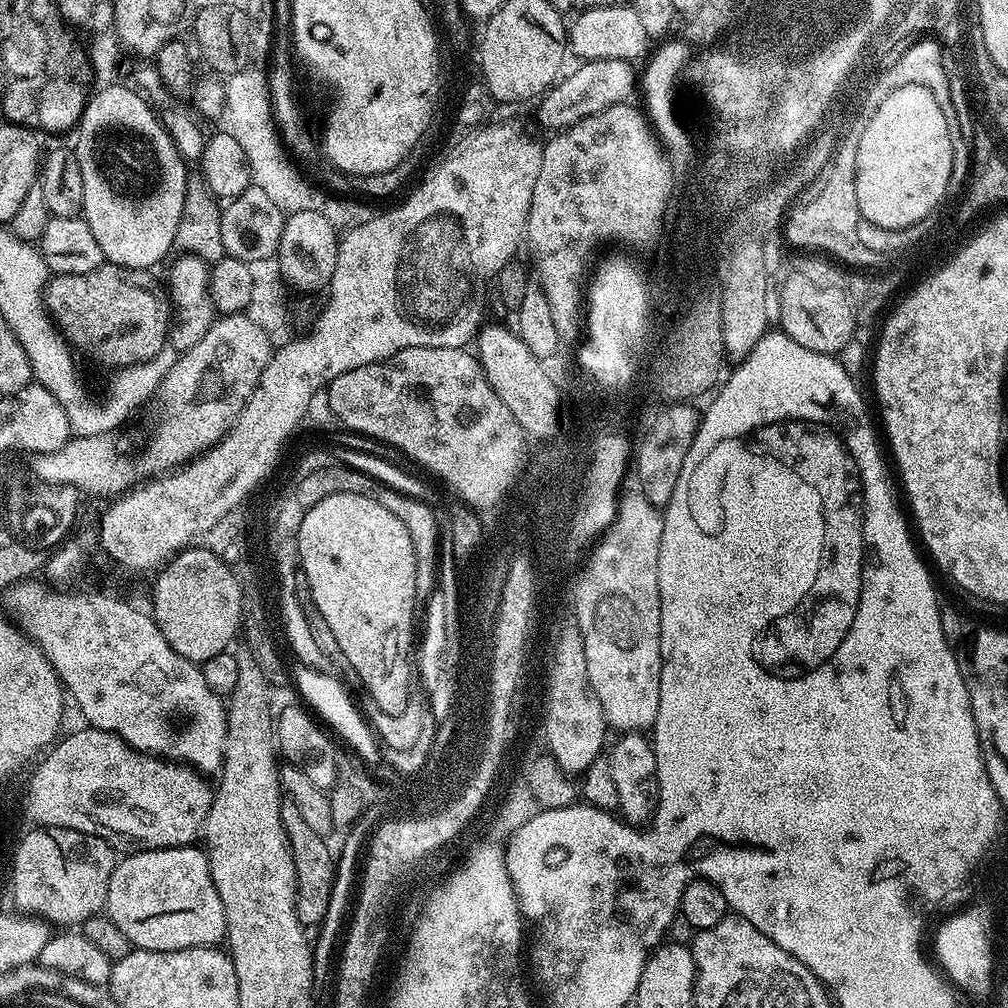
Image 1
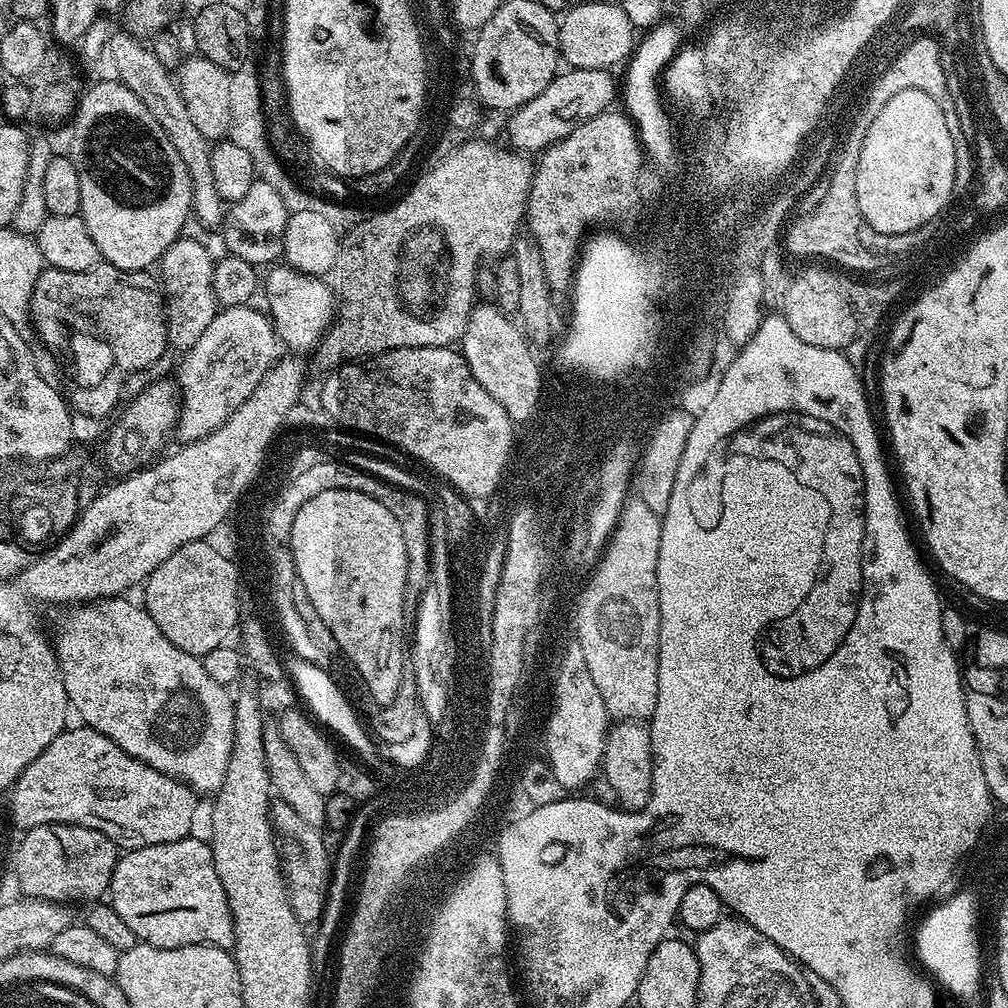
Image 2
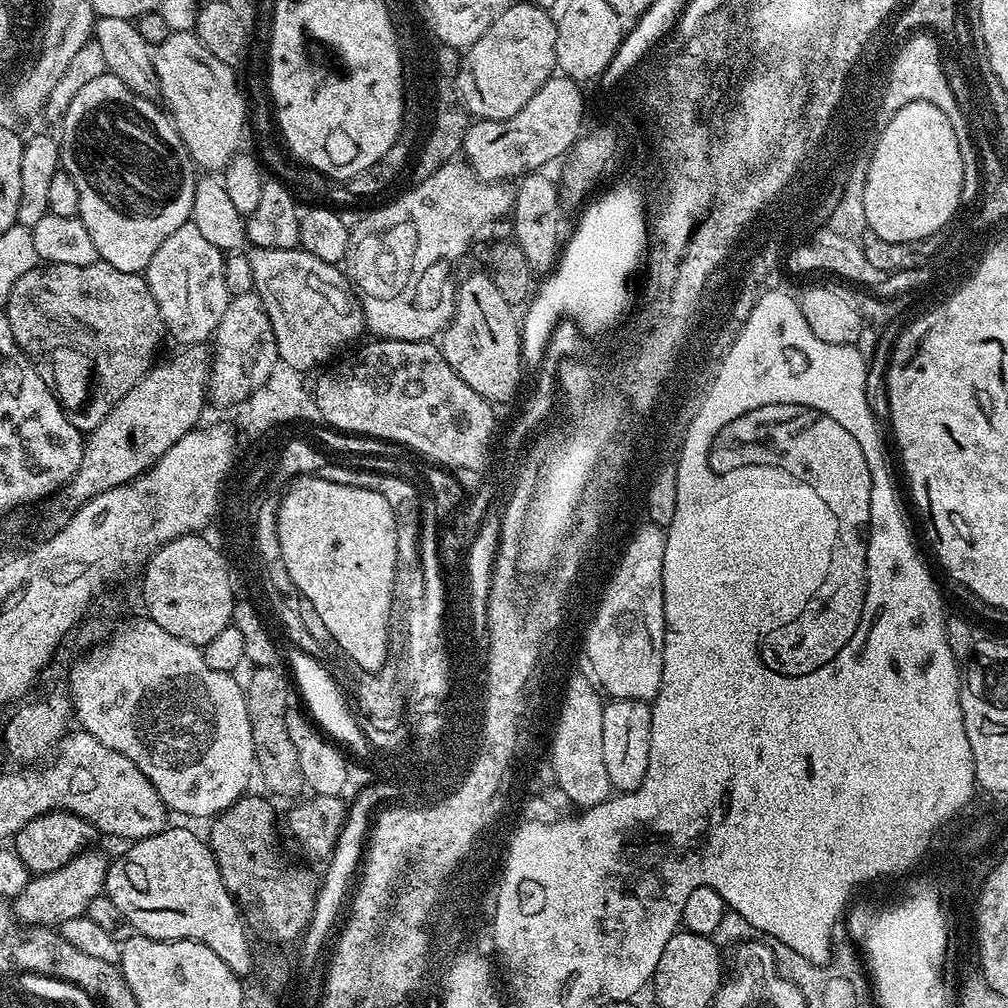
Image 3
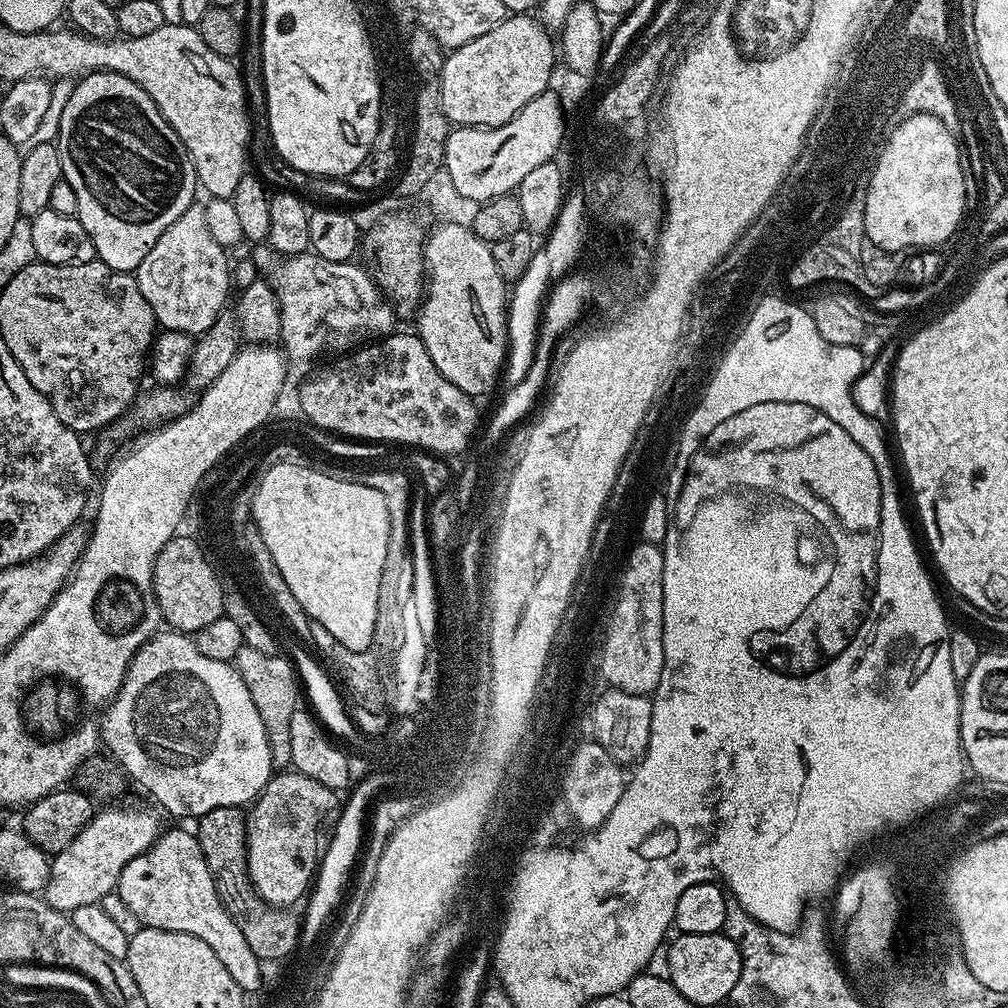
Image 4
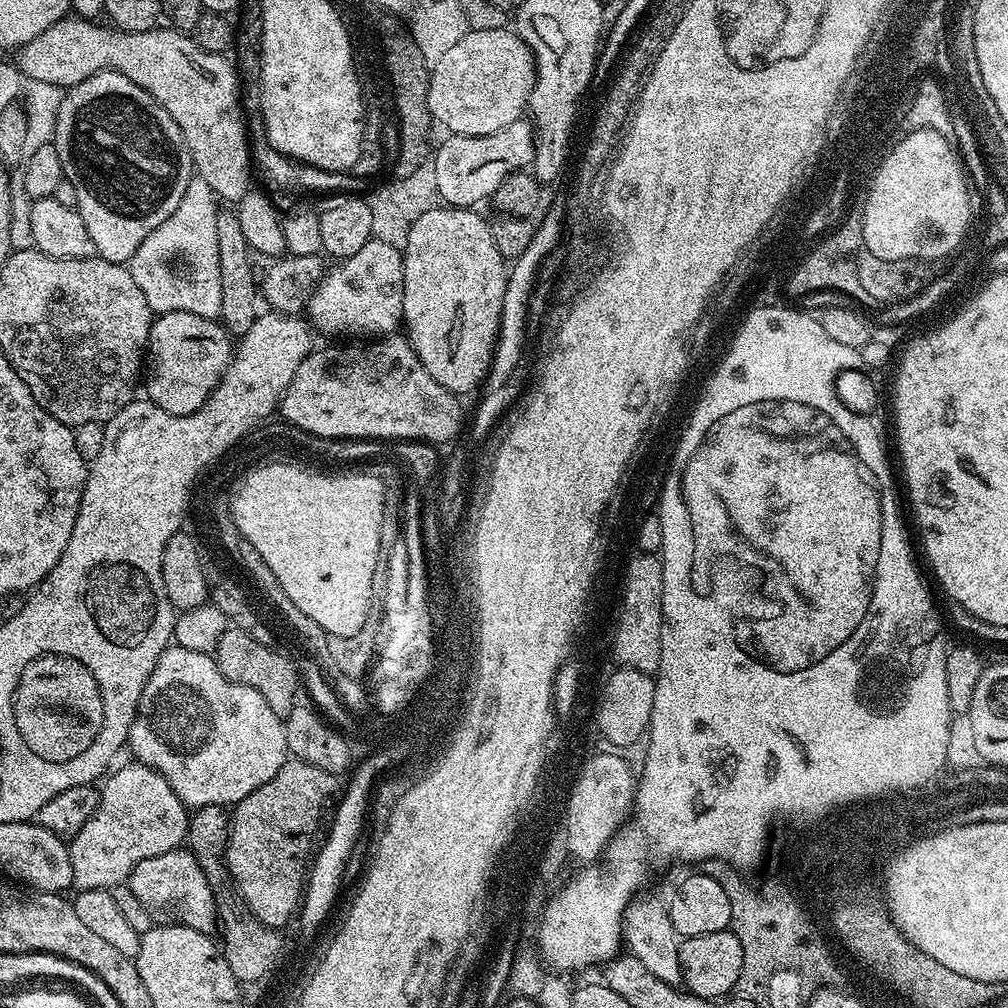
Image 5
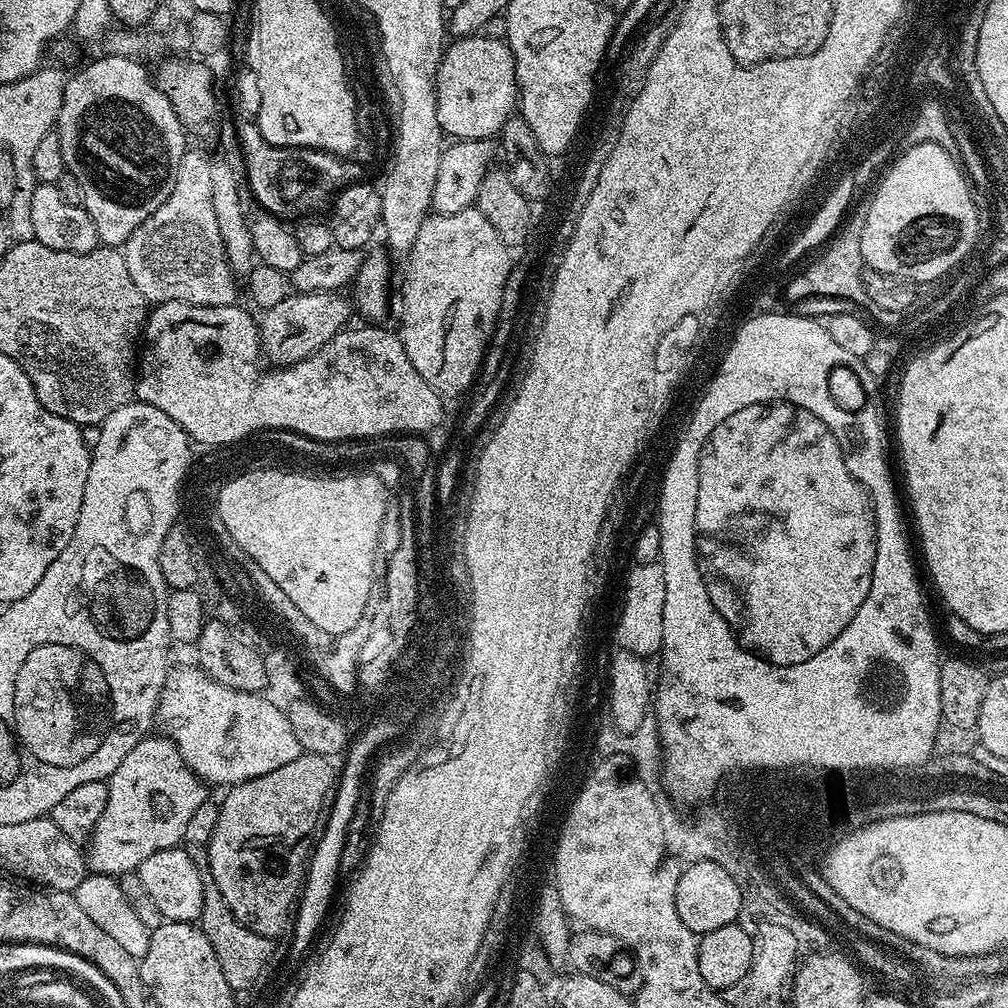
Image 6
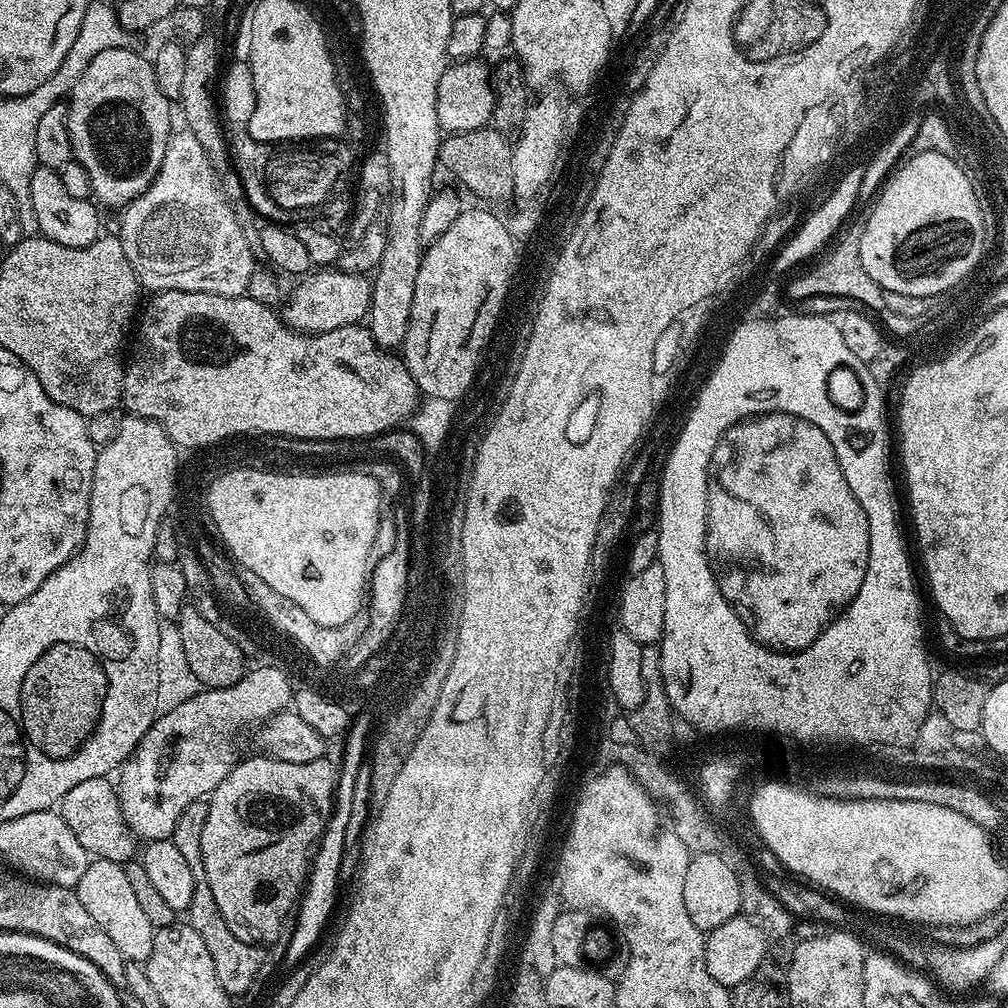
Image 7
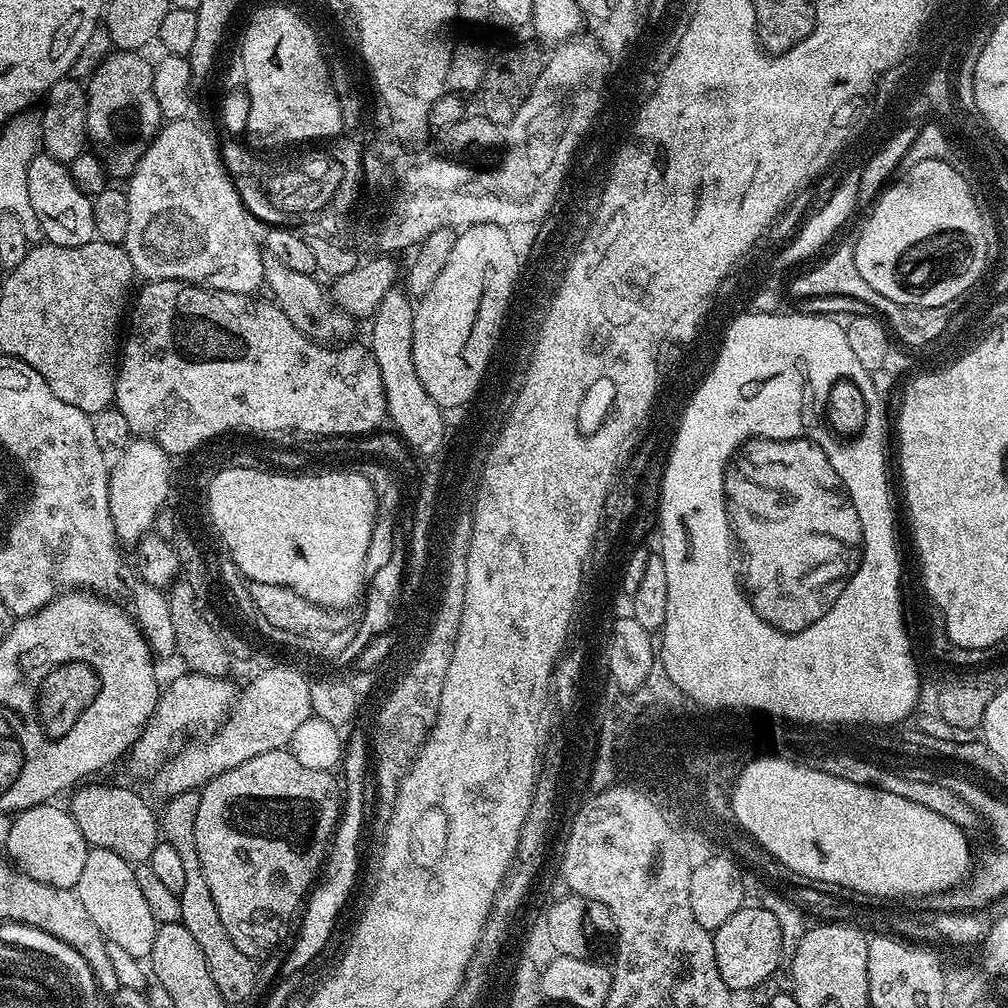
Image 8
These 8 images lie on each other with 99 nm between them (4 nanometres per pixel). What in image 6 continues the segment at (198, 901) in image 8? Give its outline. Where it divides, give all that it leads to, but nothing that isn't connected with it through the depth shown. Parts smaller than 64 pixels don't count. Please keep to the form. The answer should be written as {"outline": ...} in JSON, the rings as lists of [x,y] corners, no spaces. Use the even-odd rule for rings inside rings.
{"outline":[[[205,802],[198,806],[198,810],[194,810],[194,815],[190,818],[190,823],[186,825],[182,847],[186,854],[190,854],[190,862],[194,862],[194,867],[198,869],[198,879],[202,882],[202,914],[198,927],[204,931],[206,938],[210,938],[210,946],[214,946],[214,954],[218,962],[224,965],[224,973],[228,980],[235,985],[246,985],[253,980],[264,964],[265,956],[269,953],[269,945],[264,943],[264,939],[252,936],[253,930],[236,921],[230,906],[226,906],[226,898],[222,898],[214,882],[214,874],[210,874],[208,843],[214,834],[214,826],[218,826],[219,813],[219,803]]]}

